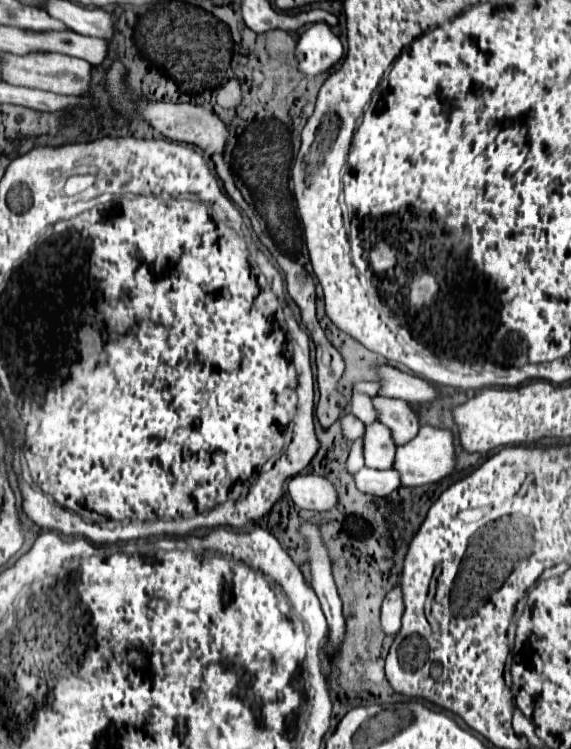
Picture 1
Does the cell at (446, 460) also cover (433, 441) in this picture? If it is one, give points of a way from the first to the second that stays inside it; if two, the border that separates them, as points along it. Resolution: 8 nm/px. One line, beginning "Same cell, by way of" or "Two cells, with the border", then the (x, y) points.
Same cell, by way of (440, 451)

